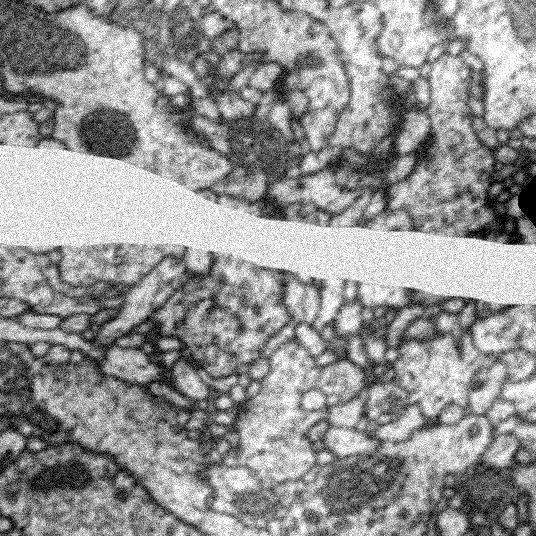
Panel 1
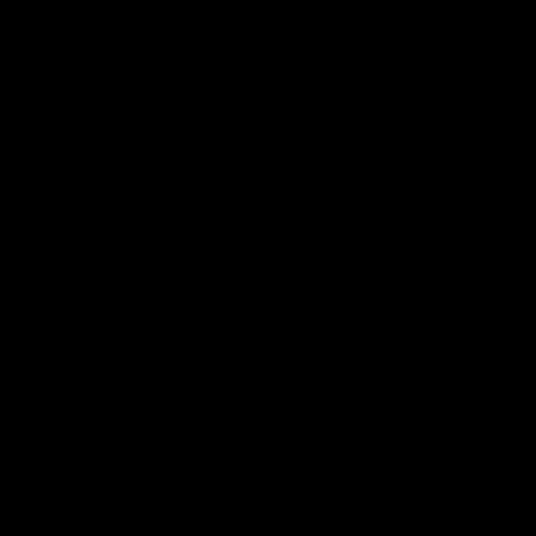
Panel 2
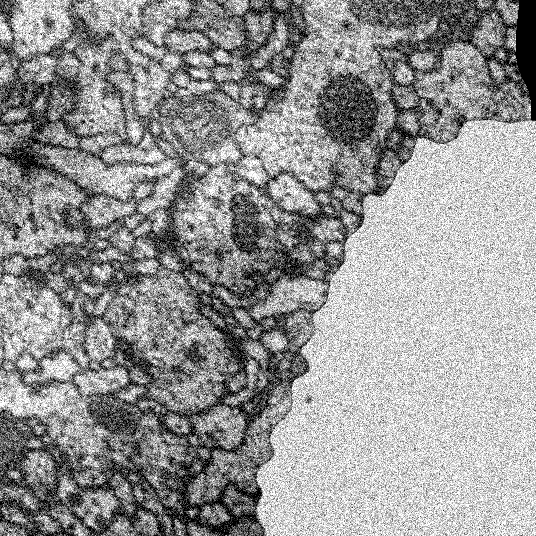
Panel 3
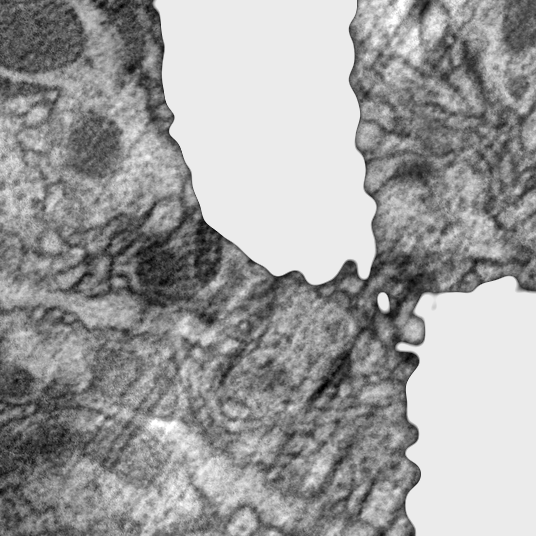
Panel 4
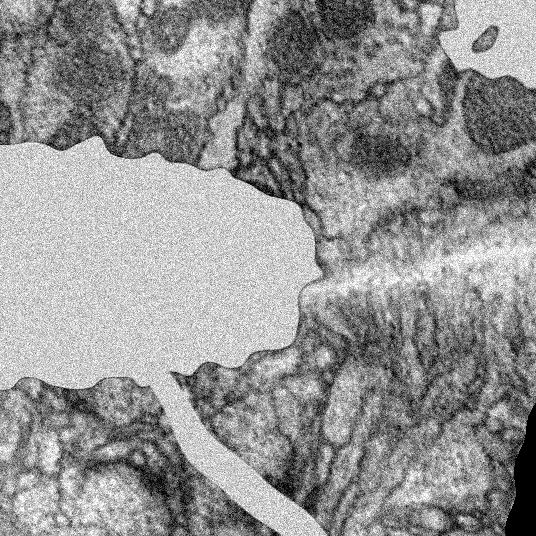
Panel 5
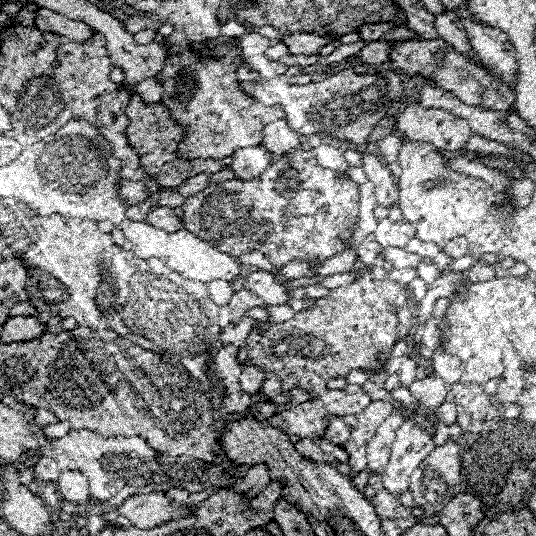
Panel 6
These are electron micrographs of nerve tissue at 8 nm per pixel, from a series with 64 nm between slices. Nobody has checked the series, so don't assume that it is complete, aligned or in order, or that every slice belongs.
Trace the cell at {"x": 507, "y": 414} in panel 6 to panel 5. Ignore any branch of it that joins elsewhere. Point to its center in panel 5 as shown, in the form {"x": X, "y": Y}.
{"x": 46, "y": 523}

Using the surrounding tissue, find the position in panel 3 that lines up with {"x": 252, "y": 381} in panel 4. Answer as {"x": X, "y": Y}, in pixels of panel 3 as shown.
{"x": 212, "y": 358}

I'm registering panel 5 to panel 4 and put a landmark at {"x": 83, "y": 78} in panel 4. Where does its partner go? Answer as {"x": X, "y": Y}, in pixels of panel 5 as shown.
{"x": 454, "y": 148}

